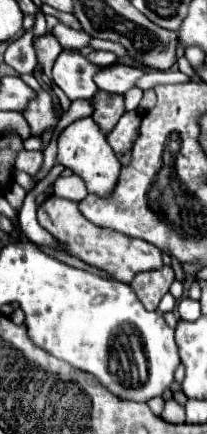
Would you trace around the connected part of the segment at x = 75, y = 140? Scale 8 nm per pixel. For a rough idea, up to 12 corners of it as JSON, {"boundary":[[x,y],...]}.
{"boundary":[[92,117],[58,135],[58,163],[108,195],[122,167]]}

